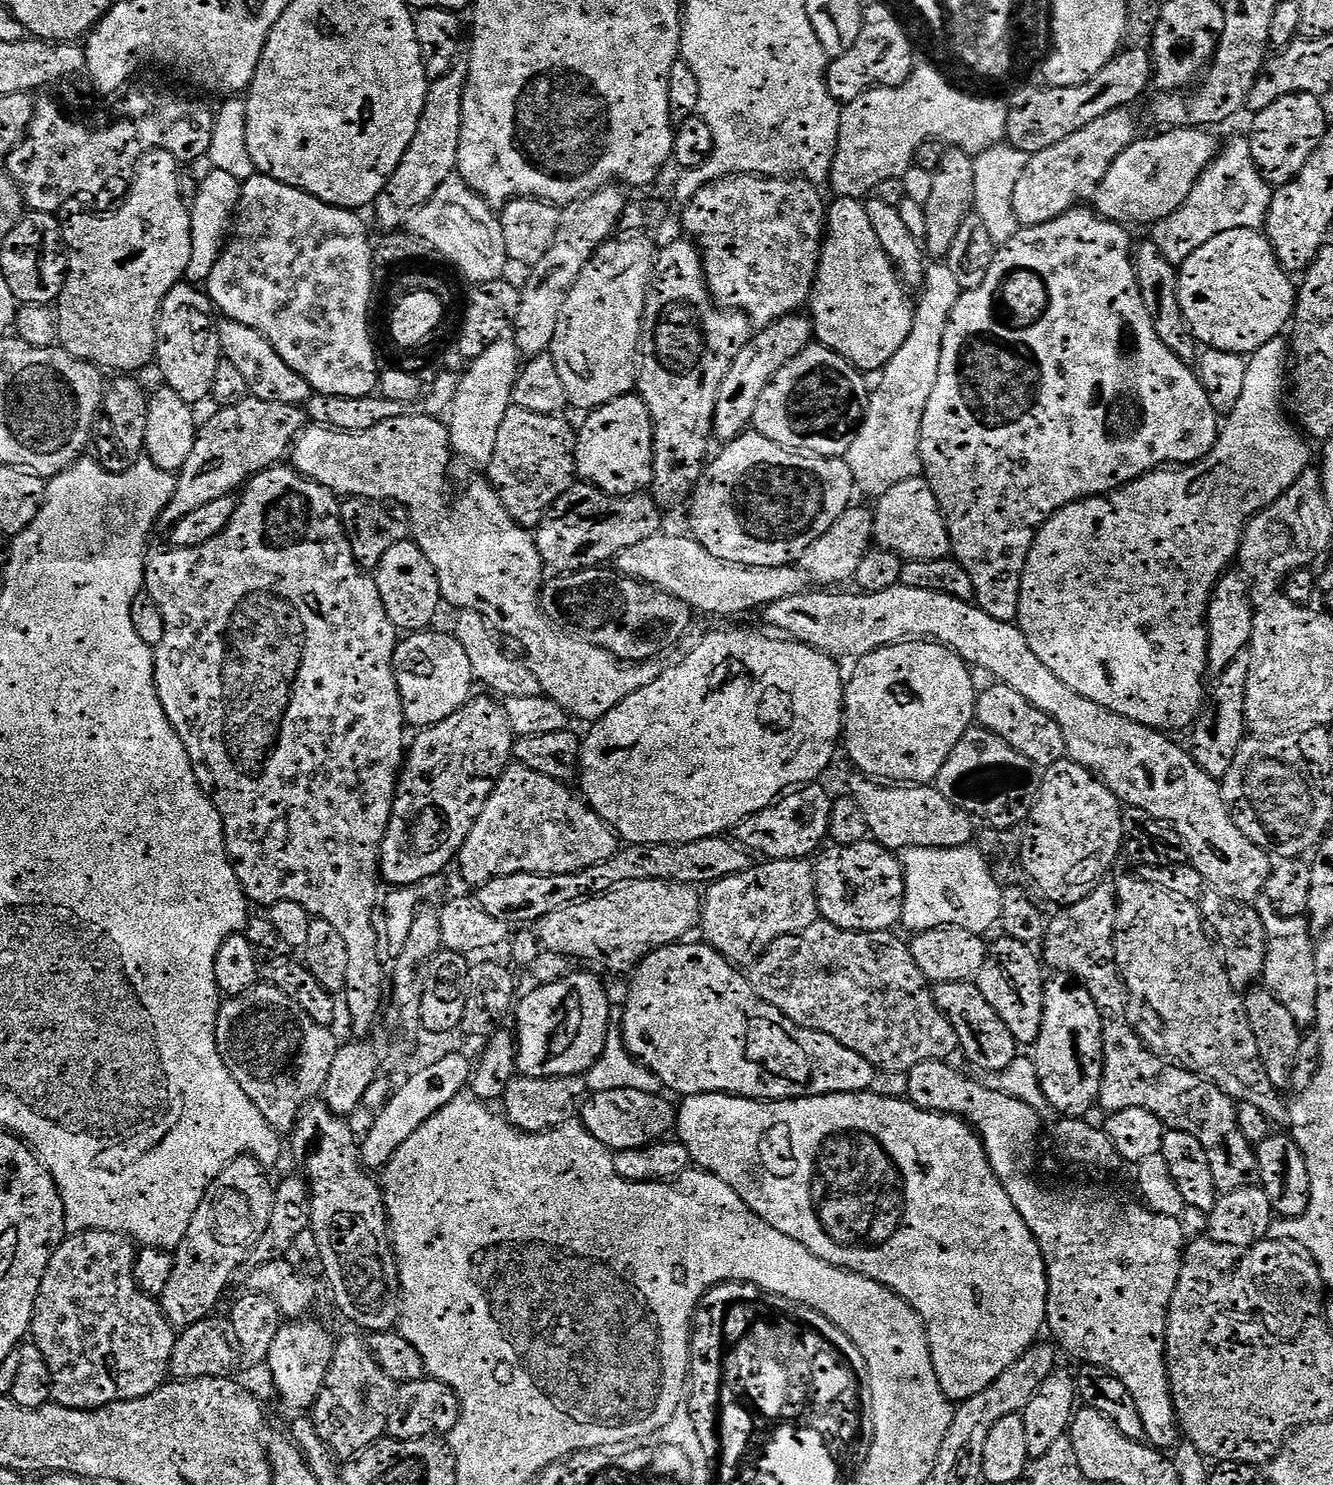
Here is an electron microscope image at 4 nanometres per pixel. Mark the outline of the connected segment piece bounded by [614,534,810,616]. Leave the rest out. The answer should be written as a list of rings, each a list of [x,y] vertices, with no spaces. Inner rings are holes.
[[[657,534],[646,538],[646,542],[637,542],[635,546],[626,546],[617,554],[614,561],[615,571],[621,572],[635,580],[643,580],[645,584],[653,584],[656,588],[669,592],[671,596],[682,598],[697,612],[709,612],[712,616],[740,616],[743,612],[763,610],[769,604],[778,602],[782,598],[790,598],[805,591],[809,587],[810,577],[800,566],[787,564],[786,566],[746,566],[738,562],[726,562],[716,558],[706,550],[691,535],[664,536]]]

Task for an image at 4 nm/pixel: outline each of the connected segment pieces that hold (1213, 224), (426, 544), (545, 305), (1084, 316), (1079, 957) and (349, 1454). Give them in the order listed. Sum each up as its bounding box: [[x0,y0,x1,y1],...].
[[1151,135,1273,266],[290,414,662,722],[514,186,629,358],[920,206,1222,624],[1042,882,1258,1193],[310,1336,397,1458]]

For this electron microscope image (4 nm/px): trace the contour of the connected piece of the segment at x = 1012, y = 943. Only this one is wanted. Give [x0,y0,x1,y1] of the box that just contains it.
[974,935,1045,1045]

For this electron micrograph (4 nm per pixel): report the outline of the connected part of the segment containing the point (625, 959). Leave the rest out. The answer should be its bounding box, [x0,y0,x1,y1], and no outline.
[534,880,702,973]

